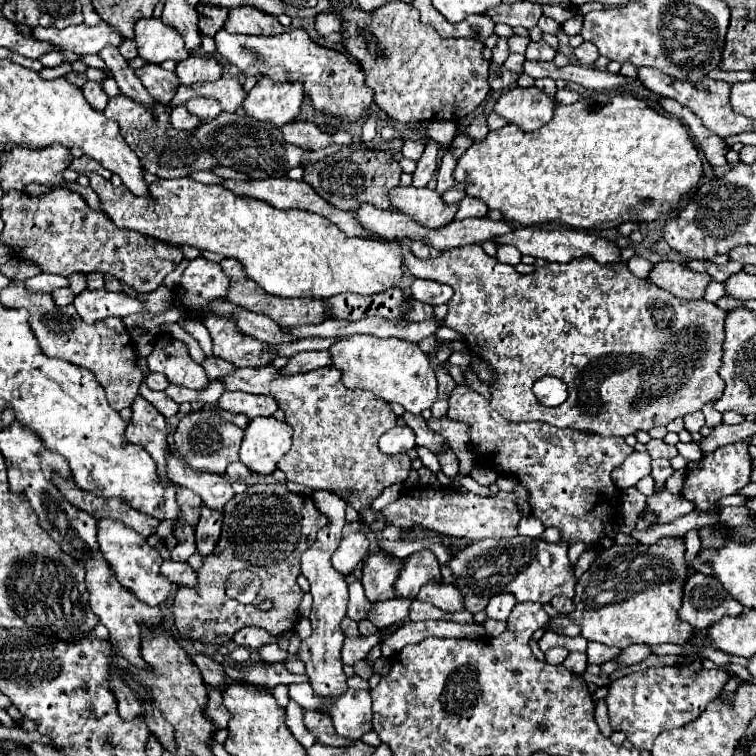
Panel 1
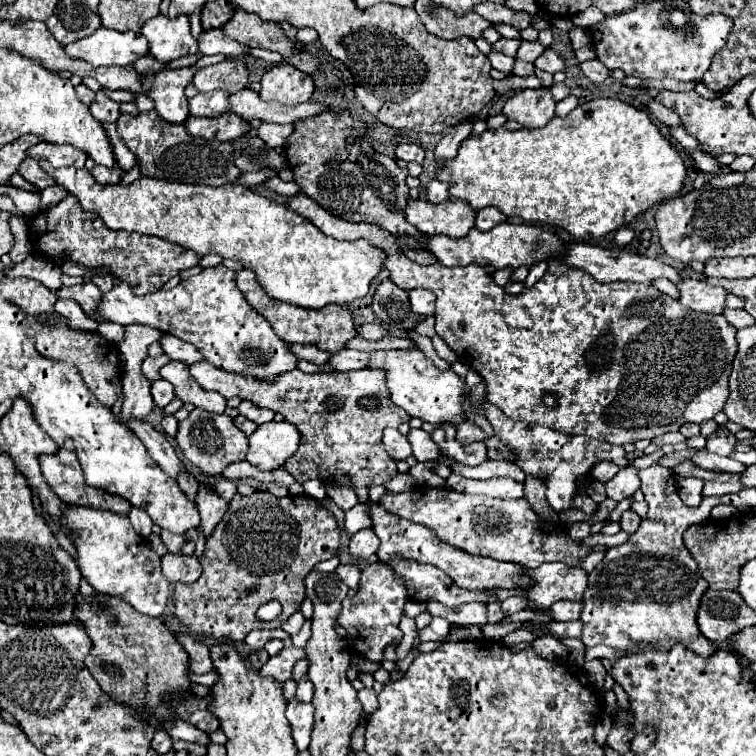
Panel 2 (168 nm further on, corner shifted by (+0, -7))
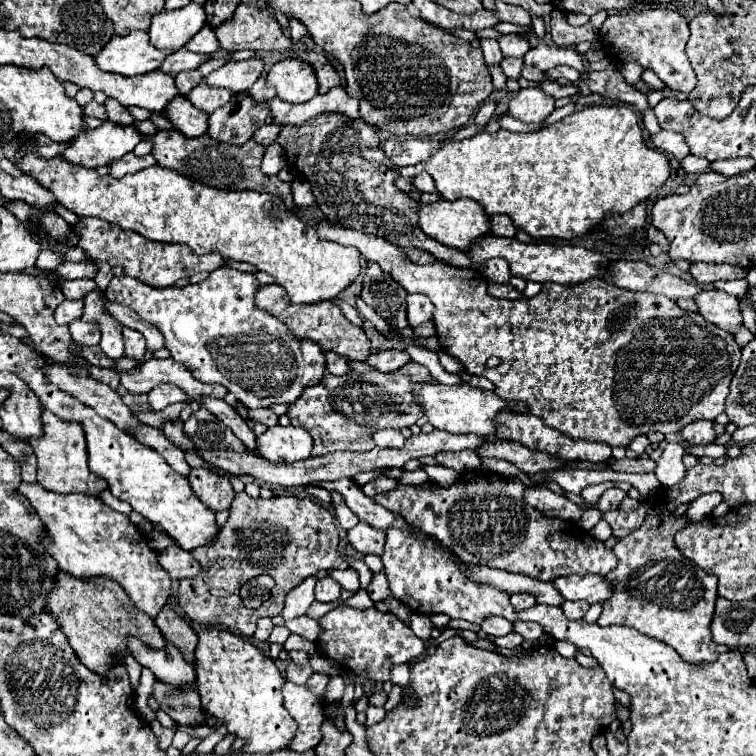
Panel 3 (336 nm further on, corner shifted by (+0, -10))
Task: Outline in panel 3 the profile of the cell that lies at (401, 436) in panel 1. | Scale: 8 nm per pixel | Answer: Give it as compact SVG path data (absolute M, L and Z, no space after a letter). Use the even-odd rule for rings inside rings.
M381 429L373 435L373 439L379 447L397 447L397 449L401 449L403 443L405 443L403 435L397 429Z

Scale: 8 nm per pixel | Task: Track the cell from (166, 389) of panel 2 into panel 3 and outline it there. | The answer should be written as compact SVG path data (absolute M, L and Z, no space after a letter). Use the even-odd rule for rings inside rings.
M165 383L165 385L157 385L149 391L149 403L155 411L165 409L167 405L173 405L177 401L185 401L187 395L183 395L183 391L179 387L175 387L173 383Z

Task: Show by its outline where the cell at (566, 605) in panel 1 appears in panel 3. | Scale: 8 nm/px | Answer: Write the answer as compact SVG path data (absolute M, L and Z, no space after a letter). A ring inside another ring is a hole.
M565 601L565 603L561 605L561 609L563 609L563 613L565 613L567 619L579 621L579 619L583 619L583 615L587 613L589 603L583 603L583 601Z

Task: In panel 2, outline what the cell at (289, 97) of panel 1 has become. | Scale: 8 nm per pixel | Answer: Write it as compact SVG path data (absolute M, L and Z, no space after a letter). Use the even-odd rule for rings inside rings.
M277 64L263 74L259 96L261 100L277 100L281 104L295 106L309 100L313 92L315 84L311 76L289 64Z

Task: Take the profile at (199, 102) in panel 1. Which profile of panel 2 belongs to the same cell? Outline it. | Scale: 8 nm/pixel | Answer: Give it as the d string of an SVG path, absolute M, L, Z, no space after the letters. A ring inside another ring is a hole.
M213 90L213 92L197 92L189 98L189 112L191 116L221 116L229 108L229 92Z

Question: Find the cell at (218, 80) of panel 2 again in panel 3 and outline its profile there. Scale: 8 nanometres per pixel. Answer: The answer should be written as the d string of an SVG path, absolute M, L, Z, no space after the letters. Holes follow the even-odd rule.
M247 59L247 61L227 61L223 67L215 69L211 75L205 77L209 87L223 87L231 93L245 93L257 81L263 71L261 59Z

